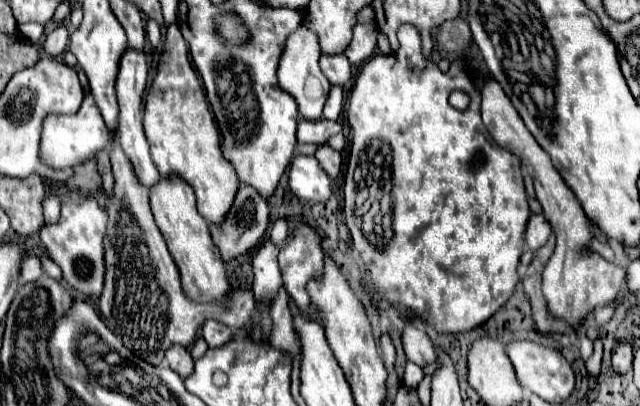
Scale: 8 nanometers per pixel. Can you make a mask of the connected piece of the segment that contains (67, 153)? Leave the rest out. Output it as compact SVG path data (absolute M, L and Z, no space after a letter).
M87 92L77 114L73 116L49 116L43 124L43 134L41 134L41 158L55 168L65 168L65 166L79 166L85 160L93 158L97 150L105 148L109 142L109 130L107 124L99 112L99 108L93 102L93 96Z

